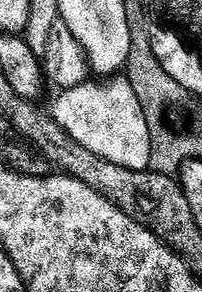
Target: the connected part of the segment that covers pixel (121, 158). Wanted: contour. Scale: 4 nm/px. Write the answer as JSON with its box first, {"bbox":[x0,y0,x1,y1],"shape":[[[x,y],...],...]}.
{"bbox":[53,86,149,170],"shape":[[[83,86],[62,91],[58,96],[59,103],[53,109],[53,117],[89,152],[109,160],[126,170],[145,170],[149,167],[149,128],[145,124],[145,116],[141,112],[141,104],[137,104],[137,96],[130,92],[123,94],[107,94],[95,102],[95,94]]]}

